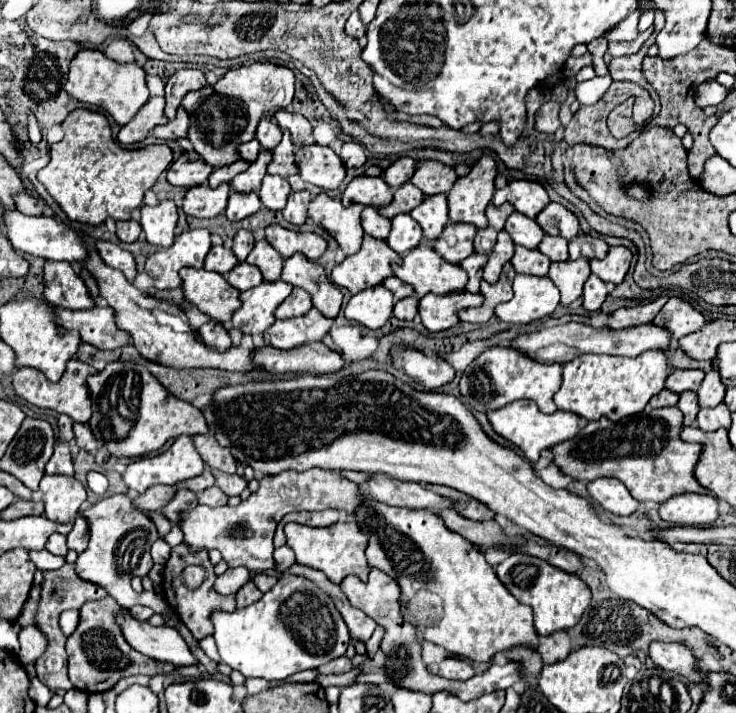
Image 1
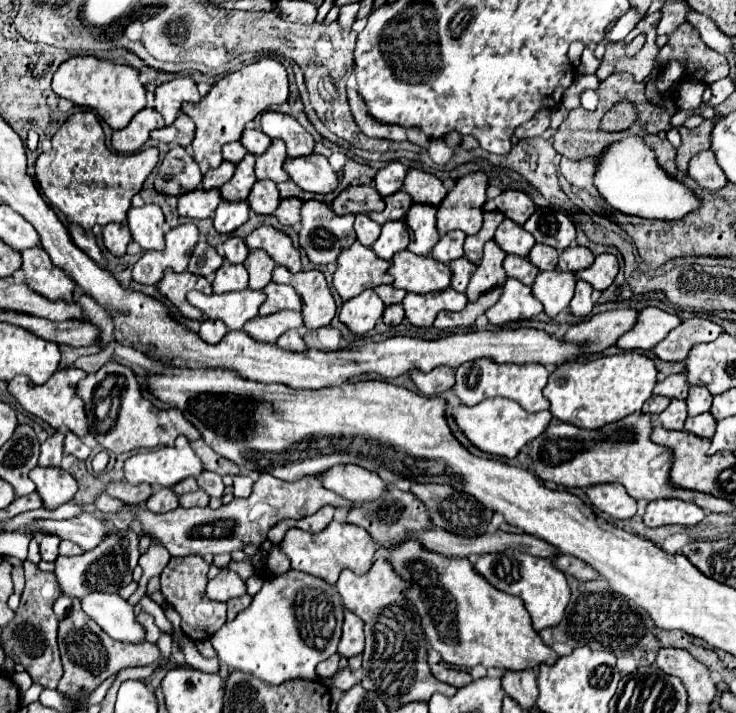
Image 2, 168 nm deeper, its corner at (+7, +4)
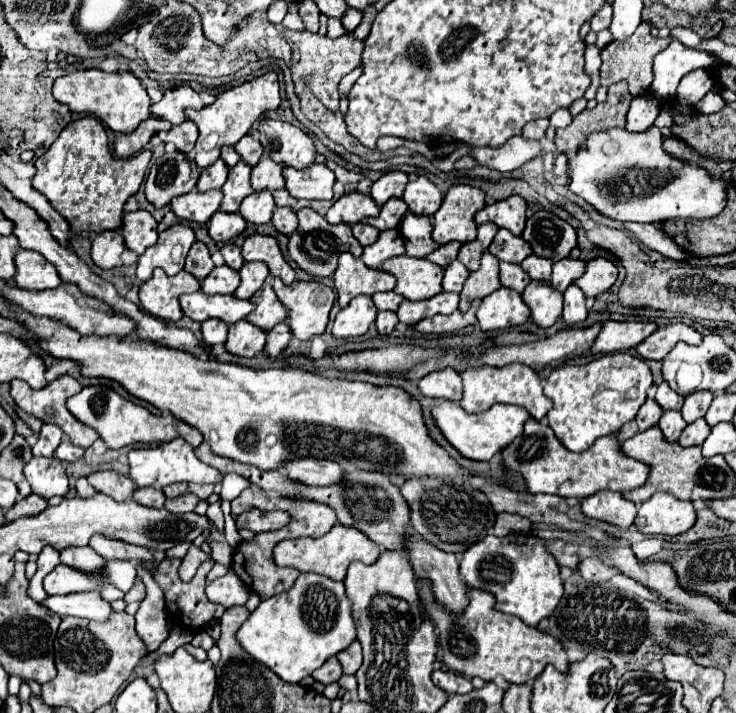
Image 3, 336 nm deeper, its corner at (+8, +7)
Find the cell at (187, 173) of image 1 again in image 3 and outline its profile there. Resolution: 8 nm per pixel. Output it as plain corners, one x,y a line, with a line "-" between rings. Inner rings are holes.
180,151
164,153
150,163
146,177
146,199
156,207
168,205
174,197
184,195
196,187
198,167

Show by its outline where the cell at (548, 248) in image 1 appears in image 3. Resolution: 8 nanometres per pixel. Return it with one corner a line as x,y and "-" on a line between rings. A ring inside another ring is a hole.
530,255
522,261
520,265
534,281
550,281
550,273
552,273
552,261
550,259
544,259
544,257
536,257
536,255

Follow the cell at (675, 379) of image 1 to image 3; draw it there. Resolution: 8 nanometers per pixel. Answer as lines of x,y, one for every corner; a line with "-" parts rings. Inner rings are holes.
660,383
660,385
658,385
654,399
656,399
656,403
658,403
664,411
668,411
668,409
680,411
680,407
682,407
682,403
684,403
684,399
682,399
678,393
674,393
666,383

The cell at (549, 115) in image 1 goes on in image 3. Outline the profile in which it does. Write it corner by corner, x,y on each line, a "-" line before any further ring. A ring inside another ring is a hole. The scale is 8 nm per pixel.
536,119
536,121
532,121
532,123
528,123
524,127
522,137
526,137
526,139
542,139
546,129
548,129
548,119

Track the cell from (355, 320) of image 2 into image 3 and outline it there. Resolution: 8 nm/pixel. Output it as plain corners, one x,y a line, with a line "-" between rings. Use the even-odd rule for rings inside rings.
362,295
350,301
348,307
344,307
332,327
332,337
334,339
350,339
350,337
360,337
368,331
368,327
374,323
378,309
372,303
372,297

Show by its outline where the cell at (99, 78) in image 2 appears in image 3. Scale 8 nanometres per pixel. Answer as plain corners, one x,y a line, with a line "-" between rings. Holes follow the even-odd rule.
100,69
74,71
54,81
54,99
68,105
72,113
94,115
114,133
132,133
150,115
150,97
132,73
104,73

